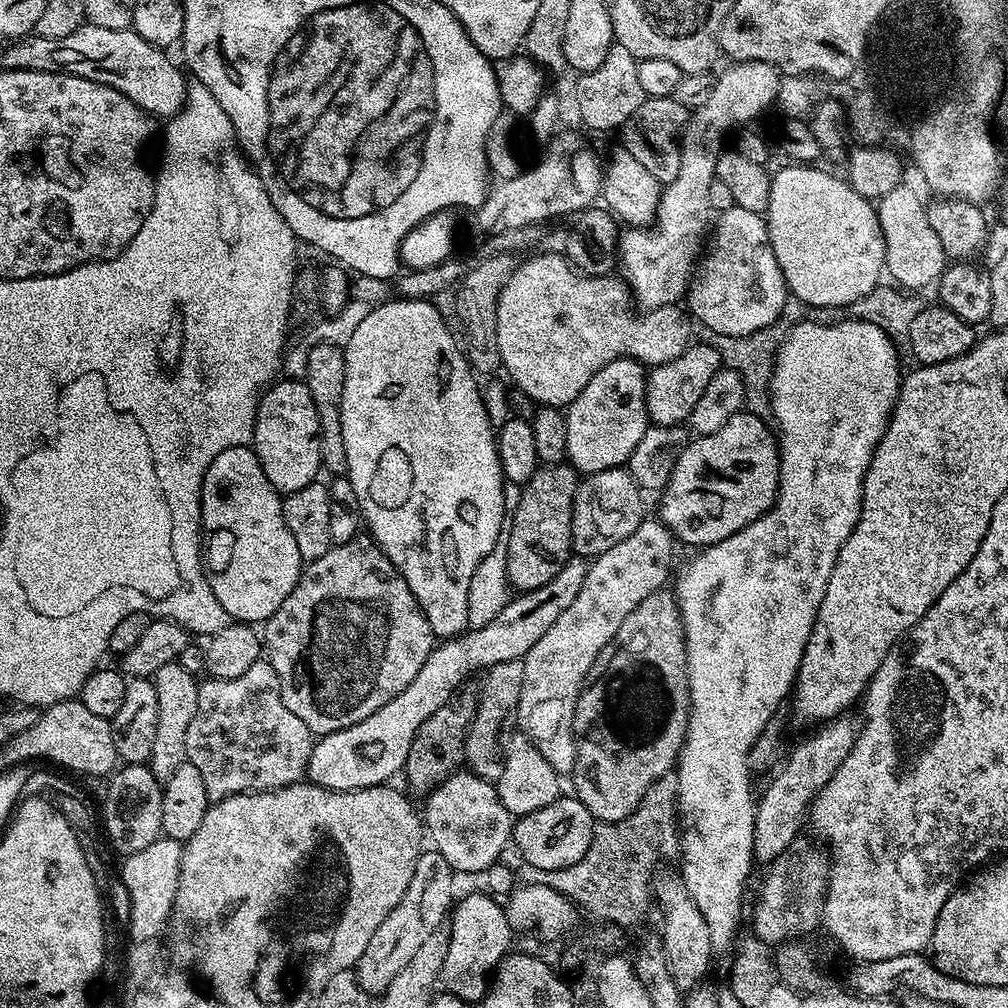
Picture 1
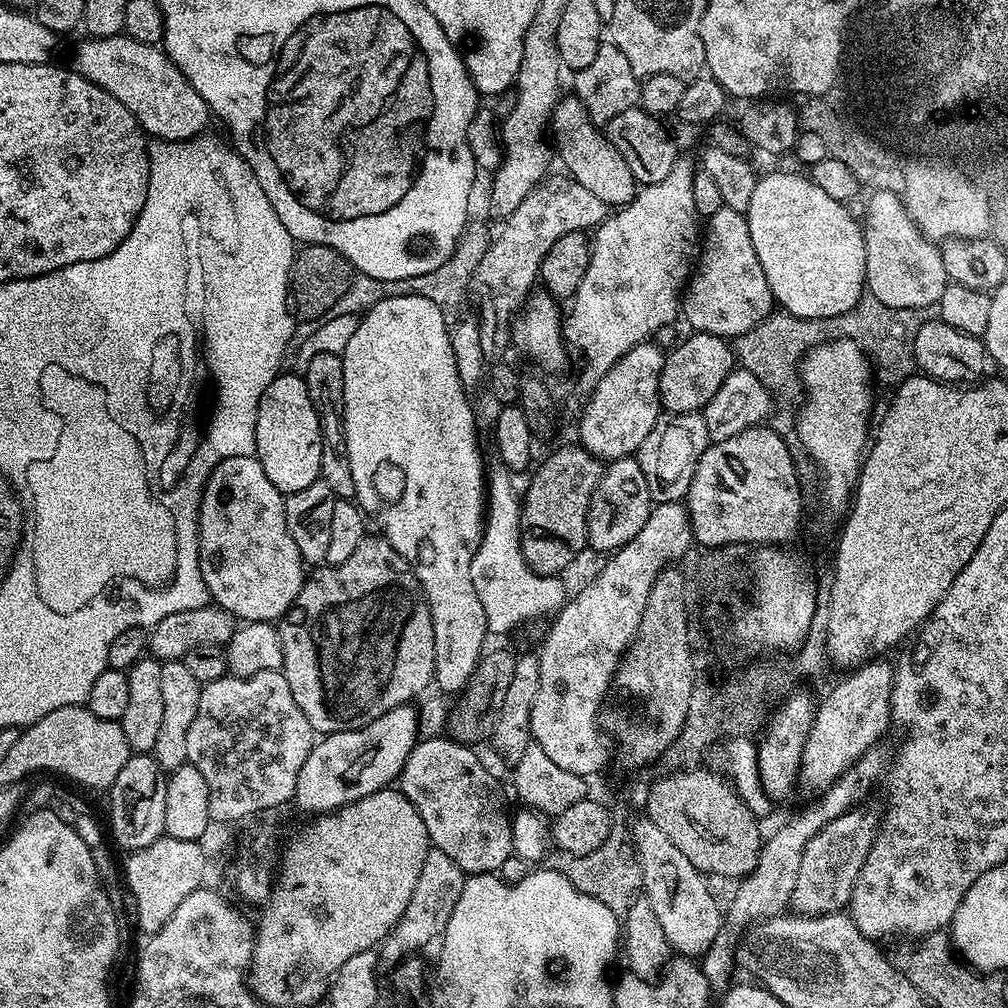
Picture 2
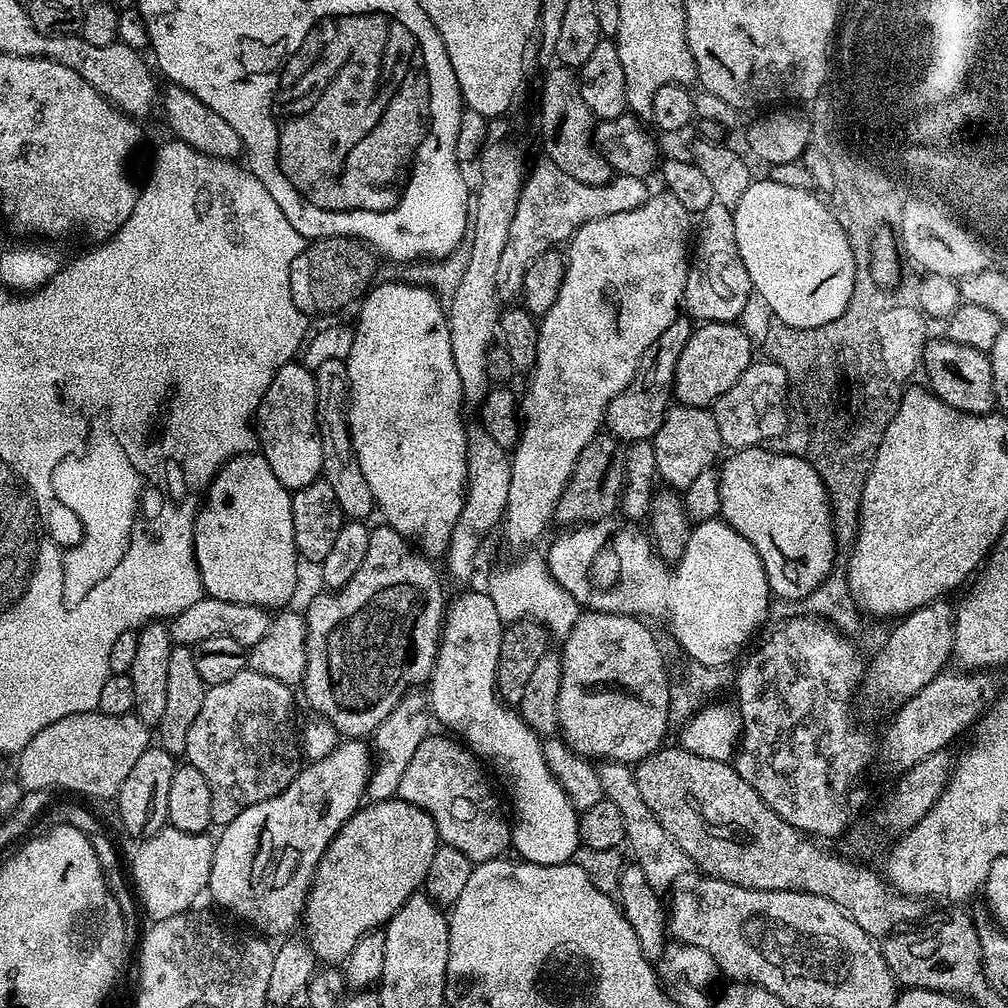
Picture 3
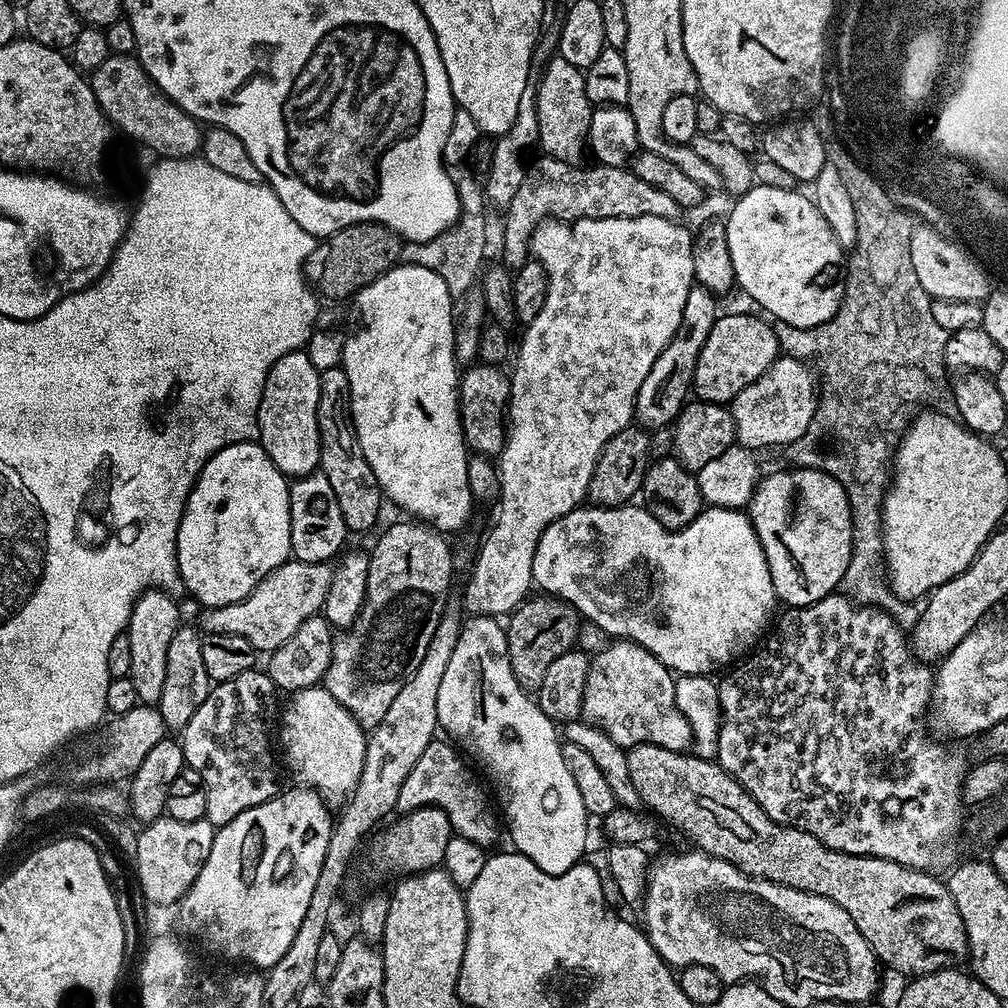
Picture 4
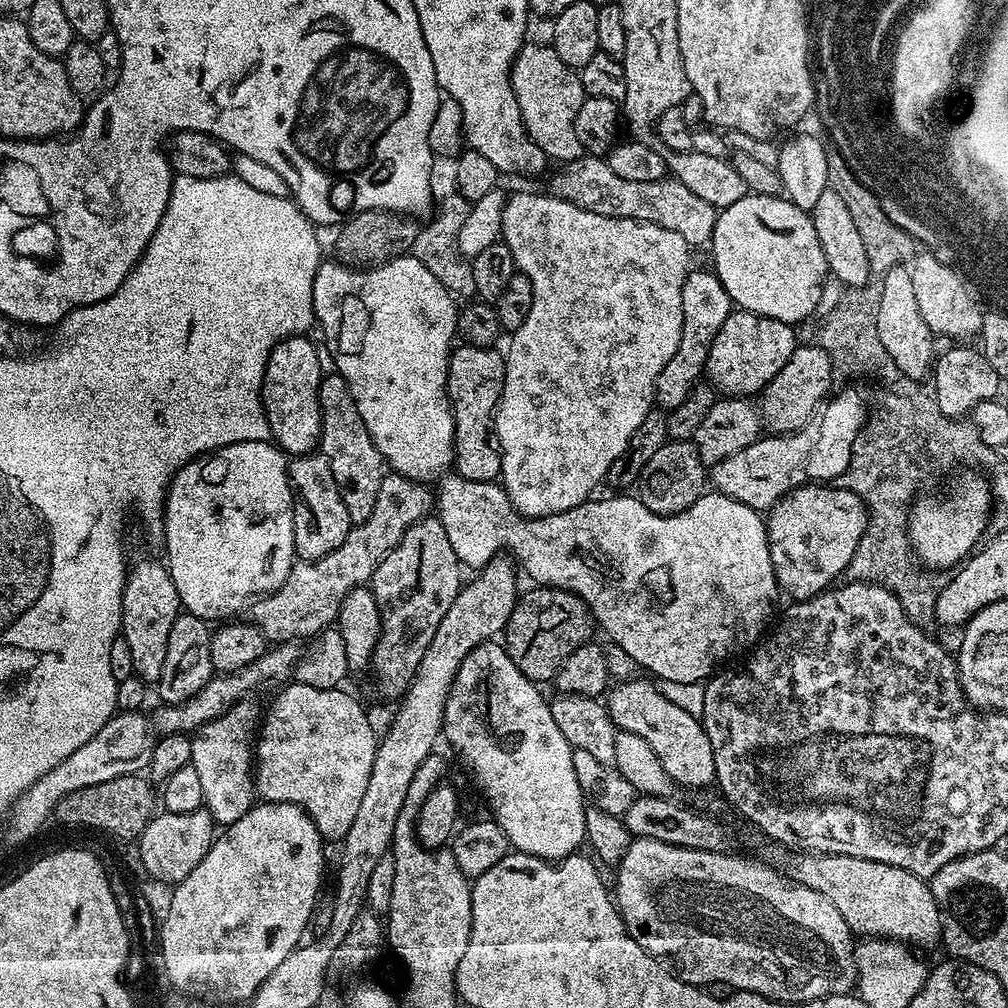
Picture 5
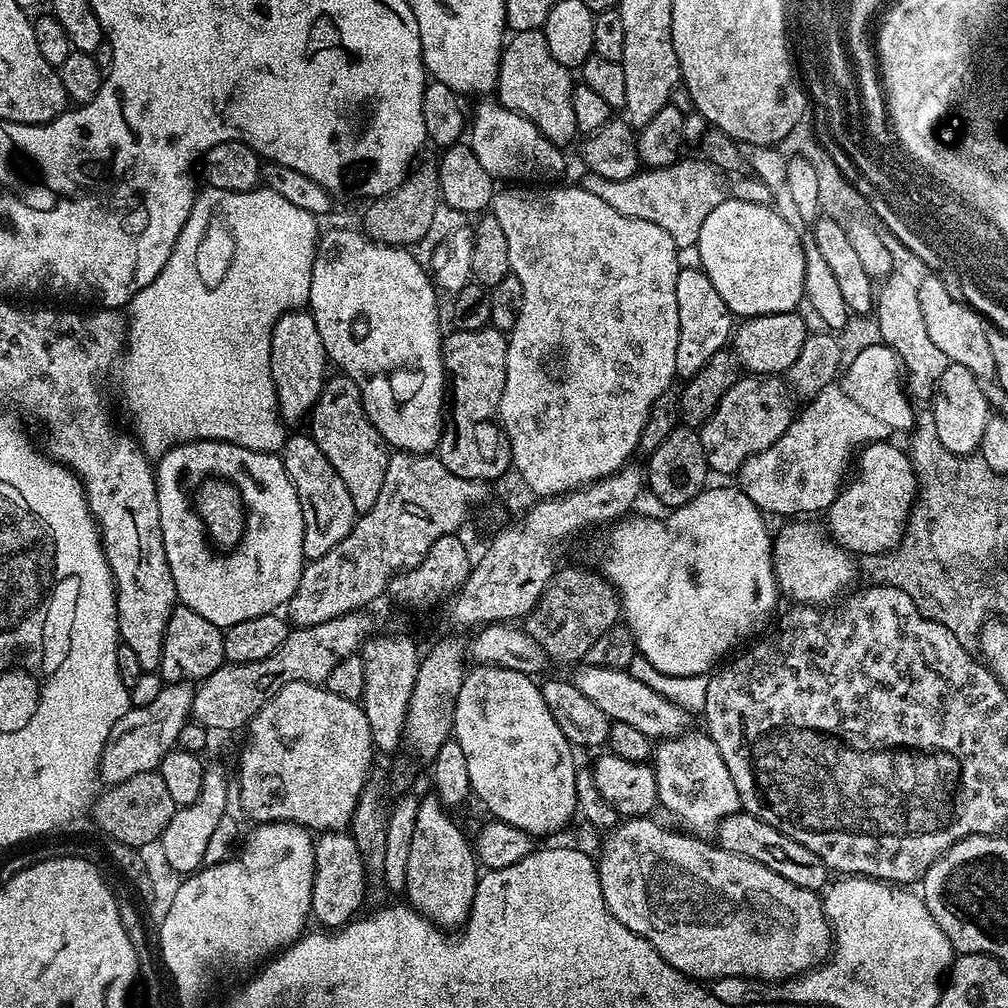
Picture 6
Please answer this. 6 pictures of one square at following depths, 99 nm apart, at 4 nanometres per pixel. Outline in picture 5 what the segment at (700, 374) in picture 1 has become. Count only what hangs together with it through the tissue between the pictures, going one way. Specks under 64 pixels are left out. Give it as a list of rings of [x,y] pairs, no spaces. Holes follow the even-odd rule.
[[[733,310],[726,322],[722,322],[722,330],[718,330],[718,338],[714,338],[710,346],[704,367],[707,383],[728,398],[755,397],[764,391],[774,374],[778,374],[778,370],[790,362],[798,347],[796,331],[793,325],[778,318]]]

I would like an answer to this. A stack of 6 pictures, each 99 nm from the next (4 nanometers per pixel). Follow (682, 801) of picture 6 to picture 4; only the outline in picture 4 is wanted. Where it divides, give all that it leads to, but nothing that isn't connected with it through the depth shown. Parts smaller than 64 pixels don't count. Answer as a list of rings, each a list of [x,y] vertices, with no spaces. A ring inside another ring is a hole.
[[[613,639],[606,646],[606,650],[589,659],[583,719],[603,730],[607,736],[614,738],[614,742],[618,742],[618,746],[626,750],[636,744],[653,744],[666,750],[687,753],[693,747],[691,726],[675,705],[675,684],[673,673],[666,666],[662,666],[662,662],[658,662],[658,658],[650,654],[650,650],[638,646],[633,640]]]

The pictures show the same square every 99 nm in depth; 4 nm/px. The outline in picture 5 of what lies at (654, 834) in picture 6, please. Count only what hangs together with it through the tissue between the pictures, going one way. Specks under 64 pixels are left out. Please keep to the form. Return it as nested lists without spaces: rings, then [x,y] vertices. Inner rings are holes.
[[[636,838],[626,850],[620,863],[615,865],[616,888],[614,884],[614,903],[620,910],[626,930],[630,938],[638,942],[652,956],[661,961],[676,963],[675,975],[688,984],[707,986],[714,982],[726,982],[734,990],[741,992],[756,992],[771,1000],[782,1002],[785,1006],[798,1006],[802,1002],[822,1000],[825,996],[842,996],[851,993],[856,987],[856,944],[854,933],[848,927],[846,918],[826,898],[826,894],[818,894],[818,890],[810,890],[801,884],[789,880],[783,871],[777,870],[773,865],[761,862],[759,859],[747,860],[744,856],[736,856],[726,852],[707,852],[706,850],[690,850],[682,846],[670,846],[666,842],[658,842],[654,838]]]

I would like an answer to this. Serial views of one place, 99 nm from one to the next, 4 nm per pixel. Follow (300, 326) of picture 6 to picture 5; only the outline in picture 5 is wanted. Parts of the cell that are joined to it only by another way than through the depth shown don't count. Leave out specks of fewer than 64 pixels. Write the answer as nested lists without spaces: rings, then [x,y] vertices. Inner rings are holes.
[[[307,335],[279,340],[266,362],[260,400],[272,431],[272,440],[289,457],[317,451],[320,442],[320,352]]]

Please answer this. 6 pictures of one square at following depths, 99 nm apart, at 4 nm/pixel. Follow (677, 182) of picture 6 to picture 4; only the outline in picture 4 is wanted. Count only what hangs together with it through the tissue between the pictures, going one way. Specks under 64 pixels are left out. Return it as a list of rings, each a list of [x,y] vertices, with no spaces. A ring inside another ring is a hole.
[[[541,155],[536,165],[527,169],[514,202],[506,210],[504,220],[504,257],[503,263],[515,270],[529,259],[532,235],[539,224],[551,218],[561,222],[574,220],[601,220],[602,218],[638,218],[653,216],[676,220],[681,208],[674,198],[669,198],[662,190],[642,182],[627,167],[611,168],[599,162],[593,168],[577,164],[567,164],[555,160],[553,156]]]

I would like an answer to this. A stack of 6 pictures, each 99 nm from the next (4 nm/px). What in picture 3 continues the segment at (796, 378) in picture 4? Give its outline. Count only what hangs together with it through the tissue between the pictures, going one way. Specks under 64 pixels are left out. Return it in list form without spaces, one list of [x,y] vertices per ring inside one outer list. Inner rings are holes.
[[[757,359],[744,371],[742,378],[716,400],[714,415],[720,443],[728,450],[754,448],[772,442],[768,440],[775,436],[776,439],[783,437],[790,427],[790,385],[786,370],[773,360]]]

